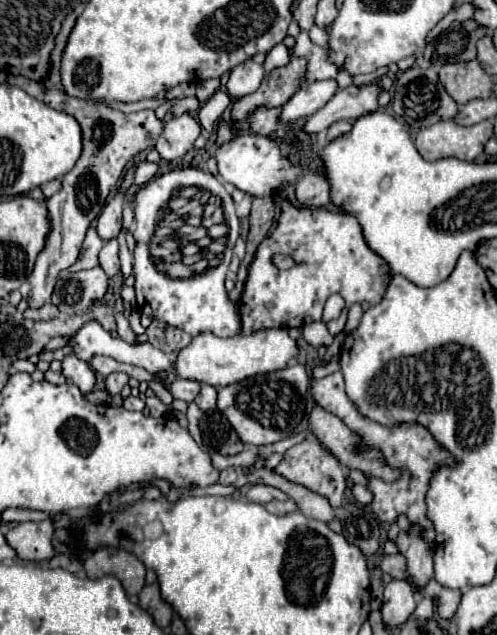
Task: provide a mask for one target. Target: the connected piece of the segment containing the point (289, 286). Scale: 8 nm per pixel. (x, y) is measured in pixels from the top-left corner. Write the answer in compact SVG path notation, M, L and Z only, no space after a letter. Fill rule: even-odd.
M283 200L277 228L259 244L255 260L249 266L243 296L237 302L241 334L253 334L265 328L301 328L317 322L323 316L325 300L331 294L341 294L345 298L345 308L337 320L327 322L329 332L335 336L343 330L347 312L353 304L367 302L373 306L381 302L389 280L389 264L367 246L355 216L325 208L301 208ZM275 252L291 256L295 268L277 270L271 264Z

